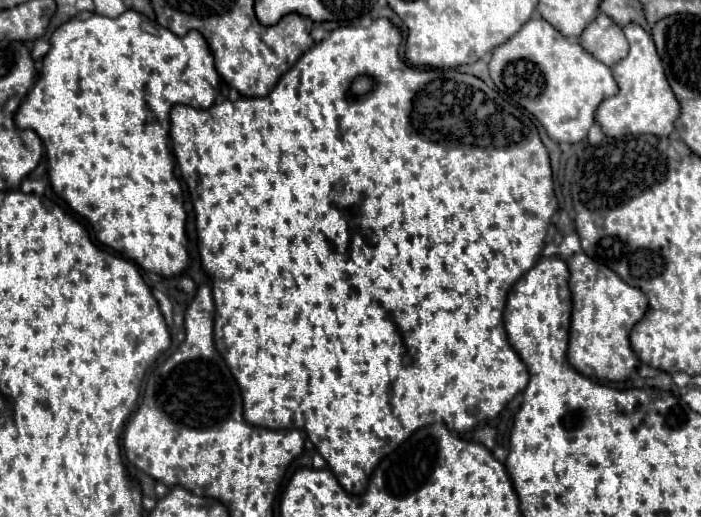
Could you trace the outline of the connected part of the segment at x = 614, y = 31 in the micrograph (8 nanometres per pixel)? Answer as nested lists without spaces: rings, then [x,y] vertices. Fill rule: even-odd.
[[[597,14],[597,18],[583,30],[579,44],[609,68],[629,54],[623,30],[607,14]]]

